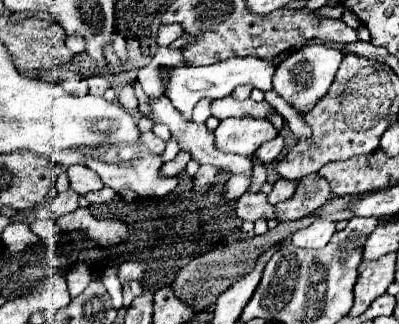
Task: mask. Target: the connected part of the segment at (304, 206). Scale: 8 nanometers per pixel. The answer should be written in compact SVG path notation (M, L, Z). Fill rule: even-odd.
M317 174L305 176L303 180L299 180L299 192L295 192L291 200L279 202L275 206L275 218L277 222L291 222L309 216L329 200L329 194L331 190L327 180L319 178Z

